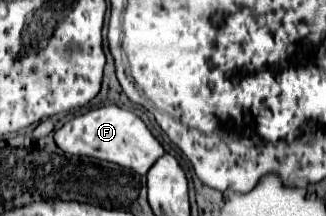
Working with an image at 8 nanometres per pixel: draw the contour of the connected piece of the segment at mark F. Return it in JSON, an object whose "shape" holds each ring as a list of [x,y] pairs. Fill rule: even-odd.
{"shape":[[[109,104],[103,108],[89,110],[81,116],[75,116],[55,132],[55,142],[61,150],[75,156],[91,156],[99,160],[115,162],[123,168],[135,170],[137,174],[147,174],[149,166],[165,152],[163,146],[153,138],[145,122],[133,110]]]}

